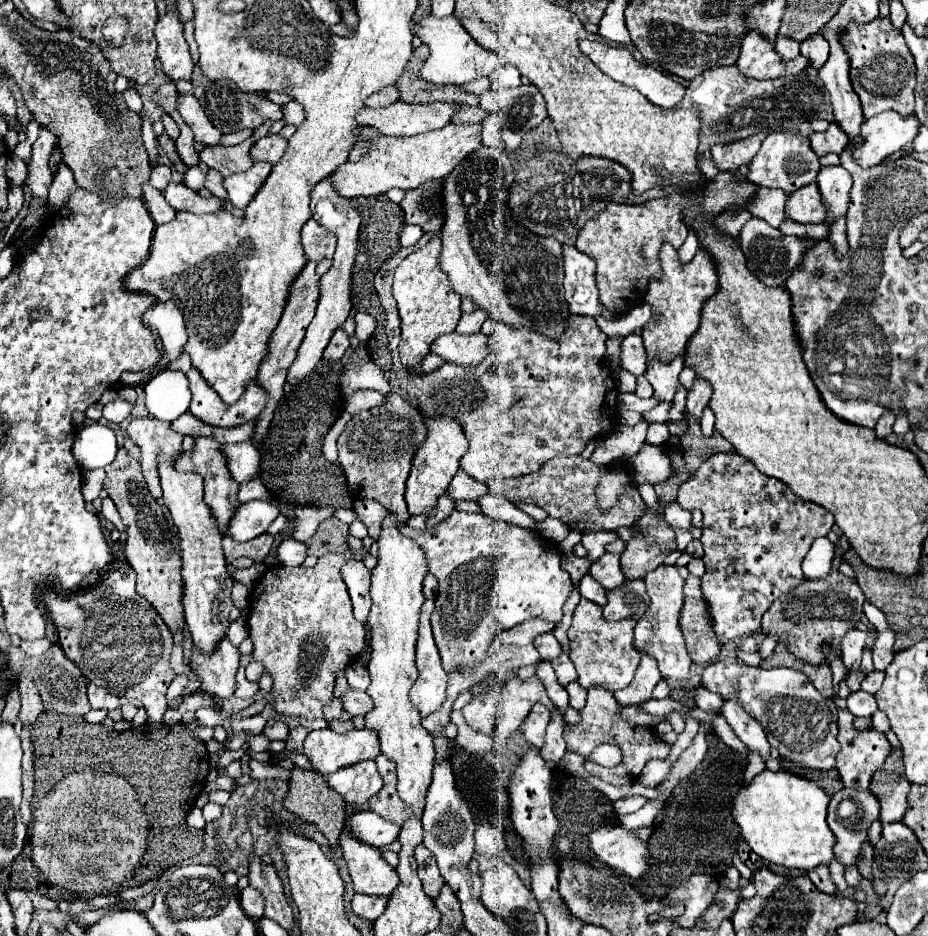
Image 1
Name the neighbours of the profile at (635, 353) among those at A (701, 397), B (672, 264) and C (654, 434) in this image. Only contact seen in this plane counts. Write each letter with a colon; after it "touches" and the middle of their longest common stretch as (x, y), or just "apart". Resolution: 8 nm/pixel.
A: apart
B: touches (644, 348)
C: apart

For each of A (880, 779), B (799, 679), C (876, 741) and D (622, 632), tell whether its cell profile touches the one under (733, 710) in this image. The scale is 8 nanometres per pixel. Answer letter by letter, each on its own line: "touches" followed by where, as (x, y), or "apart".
A: apart
B: touches (751, 716)
C: apart
D: apart

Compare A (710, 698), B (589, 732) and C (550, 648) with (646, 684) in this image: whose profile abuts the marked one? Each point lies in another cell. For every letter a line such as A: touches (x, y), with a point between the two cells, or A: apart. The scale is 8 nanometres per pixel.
A: apart
B: touches (617, 700)
C: apart

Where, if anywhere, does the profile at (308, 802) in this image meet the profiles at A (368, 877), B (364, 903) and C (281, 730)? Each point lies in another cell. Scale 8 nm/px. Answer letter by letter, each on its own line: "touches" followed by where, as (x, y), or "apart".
A: touches (339, 837)
B: apart
C: apart

